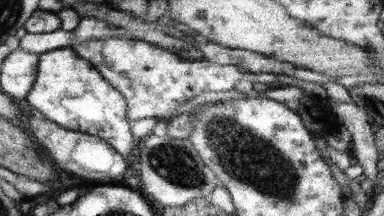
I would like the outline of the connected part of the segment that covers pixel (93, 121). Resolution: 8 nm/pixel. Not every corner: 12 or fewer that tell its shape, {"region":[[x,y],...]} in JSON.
{"region":[[71,46],[39,55],[25,98],[69,130],[133,150],[121,91]]}

